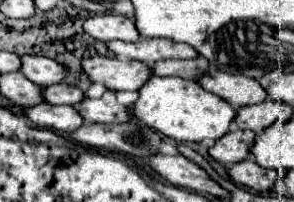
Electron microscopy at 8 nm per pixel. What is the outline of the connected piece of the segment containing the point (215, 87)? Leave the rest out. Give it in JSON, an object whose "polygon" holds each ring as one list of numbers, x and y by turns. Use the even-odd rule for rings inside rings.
{"polygon":[[212,69,198,81,206,91,226,99,234,109,256,105,268,97,268,93,256,79,250,79,246,75,230,75,220,69]]}

